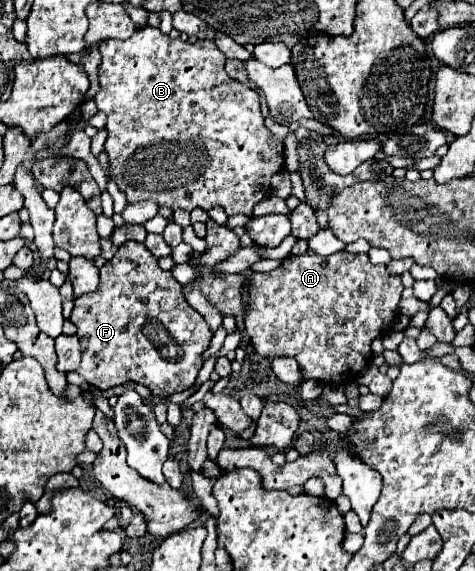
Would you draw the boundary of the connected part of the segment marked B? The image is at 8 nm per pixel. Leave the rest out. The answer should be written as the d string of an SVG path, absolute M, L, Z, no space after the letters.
M142 28L136 30L128 40L104 40L100 44L100 54L102 54L102 64L100 64L100 92L96 94L96 104L98 110L102 110L108 116L108 138L106 138L106 146L104 152L108 154L108 176L116 182L116 186L126 194L128 202L140 202L140 200L154 200L158 202L158 206L168 206L172 210L182 208L186 212L192 212L194 208L202 208L202 210L210 210L214 206L224 208L224 212L230 214L246 214L246 216L254 216L254 206L272 196L272 176L284 170L284 146L282 140L276 138L266 126L264 126L264 116L260 110L260 98L258 92L254 92L252 88L248 88L246 84L232 80L226 72L224 72L224 62L226 56L218 50L218 46L212 40L196 40L192 42L184 42L184 40L172 40L170 36L164 36L158 28Z

